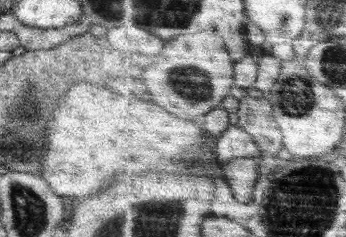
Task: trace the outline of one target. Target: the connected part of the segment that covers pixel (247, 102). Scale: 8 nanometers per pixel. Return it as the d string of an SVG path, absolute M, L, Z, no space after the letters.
M247 96L240 100L240 109L237 112L239 125L255 137L263 153L261 158L276 156L281 149L286 148L285 135L273 110L275 107L265 98Z

